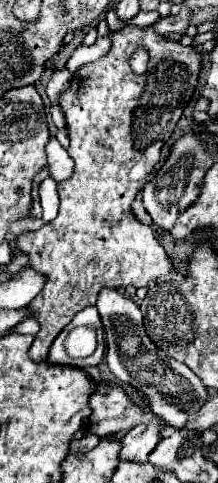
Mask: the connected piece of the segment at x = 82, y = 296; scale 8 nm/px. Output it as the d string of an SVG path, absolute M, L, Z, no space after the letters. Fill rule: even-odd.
M124 27L122 31L112 33L110 51L98 61L80 67L74 73L70 87L60 95L60 107L66 115L66 131L70 137L68 155L74 159L76 167L72 177L58 185L58 217L46 223L42 229L28 235L20 235L16 239L16 249L28 255L26 267L36 269L46 277L46 285L40 291L40 297L36 297L36 301L30 301L30 305L26 307L32 313L30 317L36 319L40 323L40 329L46 331L46 335L34 337L34 343L28 353L32 361L44 361L52 341L64 329L64 325L68 325L80 309L96 305L96 297L104 287L148 287L160 277L166 277L168 273L176 271L168 253L158 243L152 227L140 223L134 215L132 201L146 185L154 165L160 161L160 149L164 141L168 141L168 137L174 133L176 123L192 97L198 71L200 53L194 45L182 47L180 43L166 41L162 35L154 33L148 27ZM138 45L146 47L150 53L148 71L144 75L134 75L134 71L130 69L130 55Z

